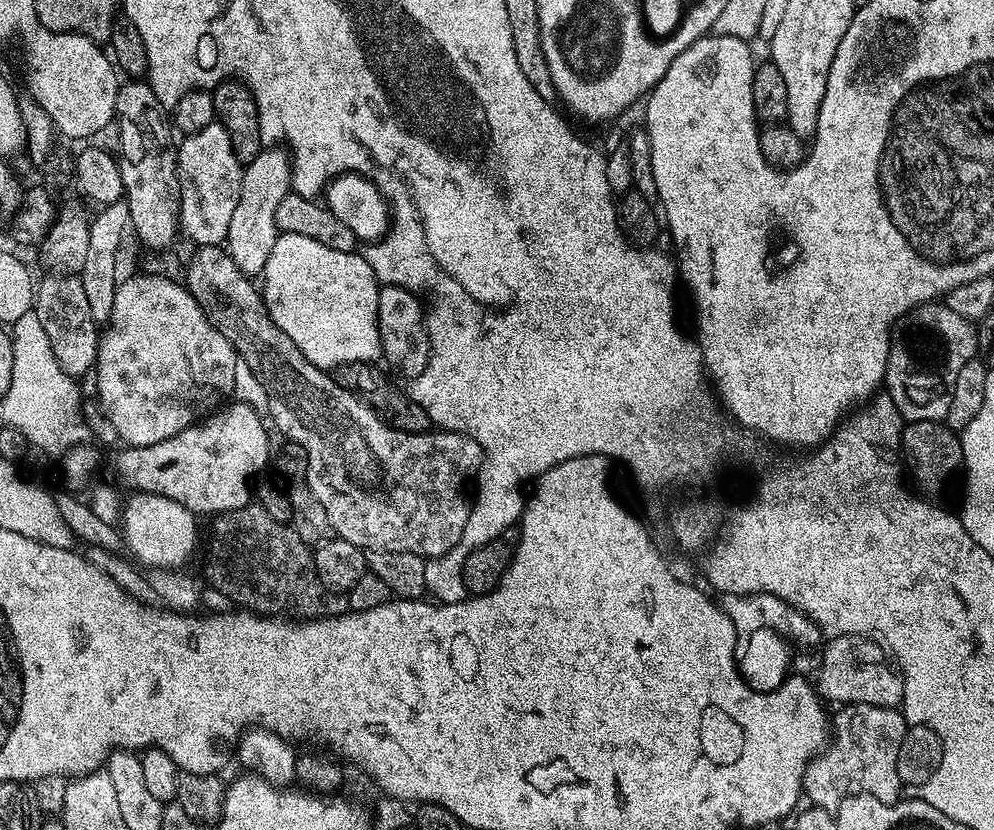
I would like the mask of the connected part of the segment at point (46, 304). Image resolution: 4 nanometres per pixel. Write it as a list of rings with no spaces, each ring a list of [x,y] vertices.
[[[48,274],[41,284],[39,281],[34,292],[34,311],[38,314],[38,322],[42,322],[42,330],[46,330],[46,338],[50,338],[50,350],[54,350],[54,358],[58,358],[64,373],[73,378],[81,378],[87,372],[89,375],[96,363],[100,336],[79,275]]]

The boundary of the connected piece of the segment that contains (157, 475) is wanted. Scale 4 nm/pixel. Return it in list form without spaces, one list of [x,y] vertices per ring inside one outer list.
[[[232,402],[229,408],[221,407],[219,410],[213,411],[209,420],[201,422],[193,422],[189,428],[183,428],[178,434],[174,434],[170,438],[166,438],[162,442],[154,442],[145,448],[134,448],[131,446],[121,447],[120,452],[120,476],[126,483],[132,487],[132,490],[139,492],[154,492],[159,496],[170,497],[172,500],[178,501],[182,506],[186,506],[193,514],[201,514],[200,512],[212,512],[211,514],[219,514],[221,512],[233,512],[239,508],[244,508],[250,503],[254,496],[254,481],[252,482],[252,475],[255,472],[264,472],[268,467],[268,455],[270,447],[268,447],[268,432],[264,429],[261,413],[255,412],[250,406],[241,404],[239,402]]]

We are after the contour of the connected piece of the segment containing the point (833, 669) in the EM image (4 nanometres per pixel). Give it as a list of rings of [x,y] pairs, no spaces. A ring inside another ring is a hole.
[[[861,634],[834,636],[827,641],[828,645],[827,643],[823,645],[825,648],[820,656],[820,673],[817,674],[816,680],[814,679],[814,687],[825,701],[833,700],[833,705],[836,706],[873,704],[894,709],[899,709],[903,705],[903,675],[890,663],[885,649],[879,643],[876,645],[875,642],[877,643],[875,639]]]

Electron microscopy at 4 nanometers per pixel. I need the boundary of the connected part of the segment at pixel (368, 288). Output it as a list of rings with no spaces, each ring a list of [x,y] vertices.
[[[280,232],[274,242],[274,250],[270,250],[270,258],[266,258],[263,280],[262,308],[267,319],[273,320],[278,330],[282,330],[282,334],[286,334],[286,338],[290,338],[290,342],[294,342],[294,346],[298,346],[298,350],[314,366],[331,370],[339,364],[367,364],[381,355],[378,326],[381,285],[363,255],[322,246],[322,242],[306,238],[306,234]]]

